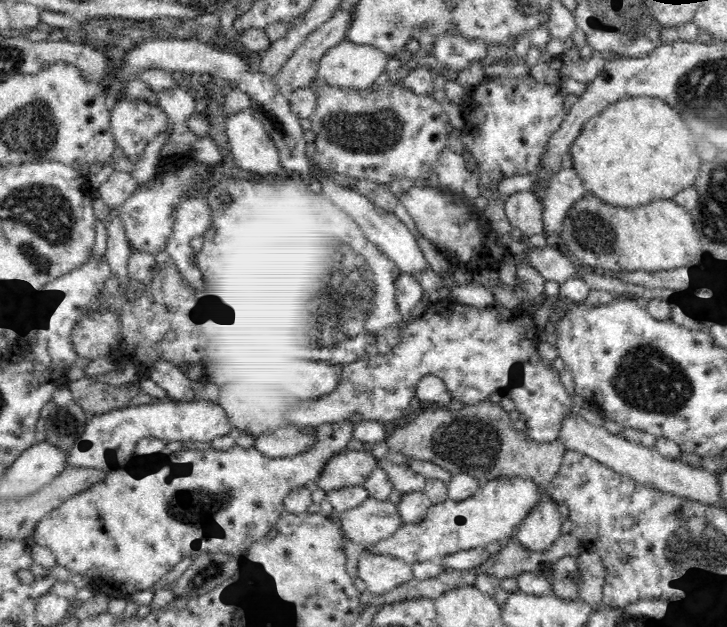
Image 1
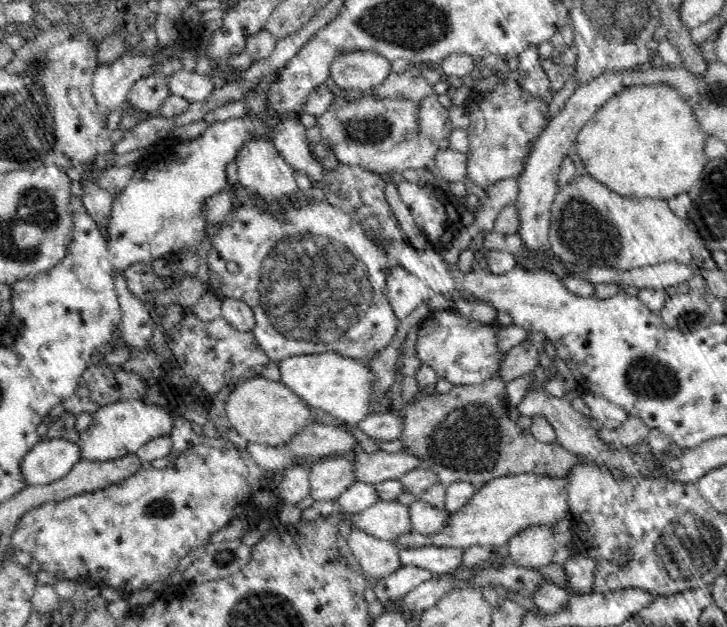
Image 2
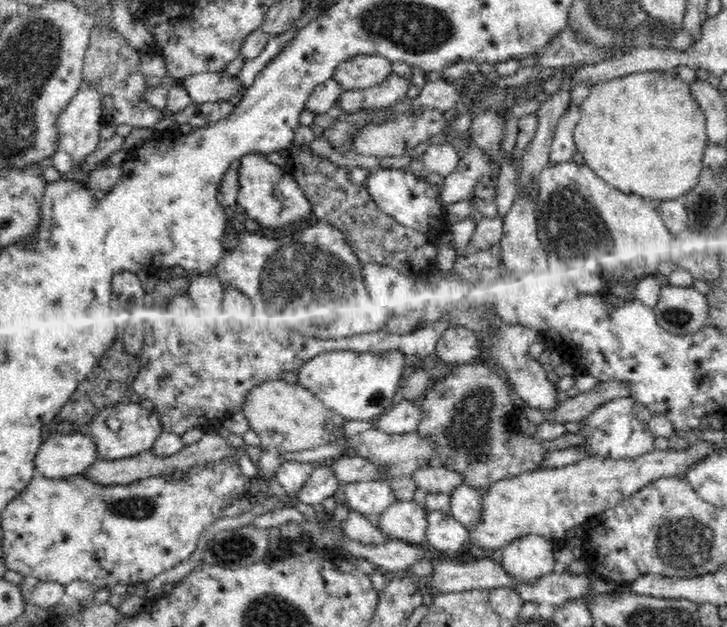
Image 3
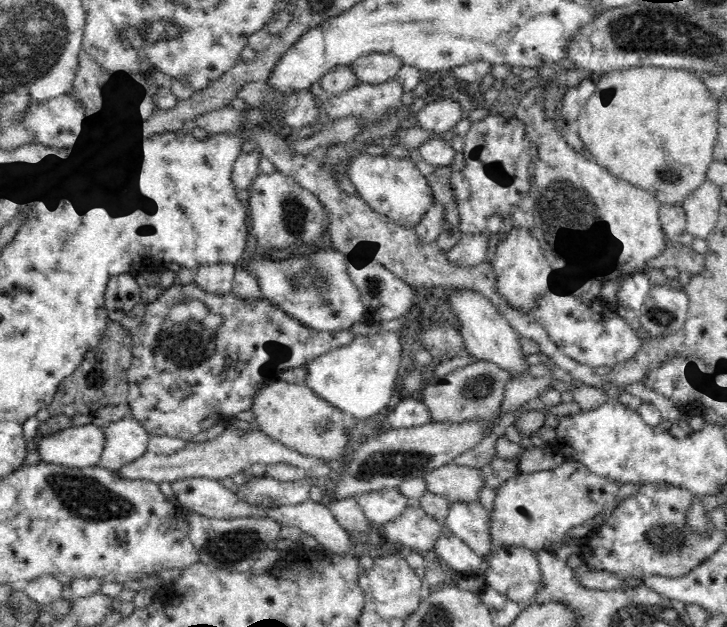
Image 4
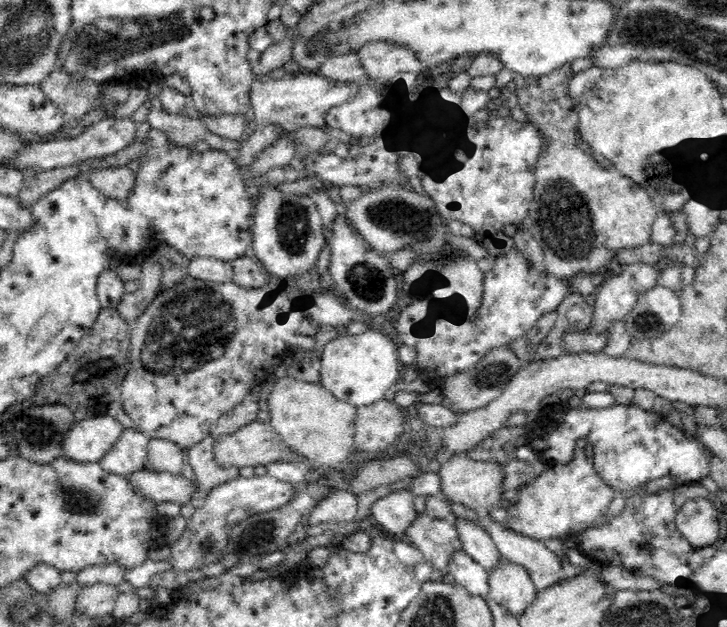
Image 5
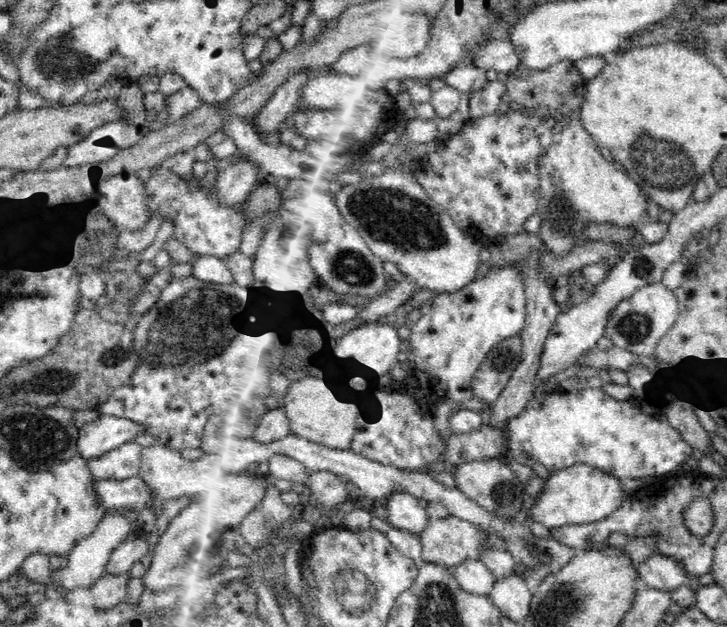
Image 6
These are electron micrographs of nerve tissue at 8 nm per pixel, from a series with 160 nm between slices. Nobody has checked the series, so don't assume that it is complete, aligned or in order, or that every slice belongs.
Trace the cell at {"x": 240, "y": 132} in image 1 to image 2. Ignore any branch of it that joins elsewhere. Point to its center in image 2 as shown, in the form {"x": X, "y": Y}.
{"x": 261, "y": 169}

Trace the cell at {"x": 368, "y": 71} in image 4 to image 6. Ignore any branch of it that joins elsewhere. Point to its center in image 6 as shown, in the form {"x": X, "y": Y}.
{"x": 401, "y": 36}

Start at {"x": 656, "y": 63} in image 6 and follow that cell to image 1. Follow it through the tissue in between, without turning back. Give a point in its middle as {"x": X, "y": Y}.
{"x": 640, "y": 150}

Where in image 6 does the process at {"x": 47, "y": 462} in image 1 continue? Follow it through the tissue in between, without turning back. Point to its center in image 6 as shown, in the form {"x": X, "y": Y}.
{"x": 107, "y": 434}

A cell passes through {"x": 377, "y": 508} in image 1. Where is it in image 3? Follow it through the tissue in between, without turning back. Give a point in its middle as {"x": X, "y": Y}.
{"x": 406, "y": 520}

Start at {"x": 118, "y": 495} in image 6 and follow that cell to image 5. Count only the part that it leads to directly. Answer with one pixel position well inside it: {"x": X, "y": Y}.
{"x": 159, "y": 488}

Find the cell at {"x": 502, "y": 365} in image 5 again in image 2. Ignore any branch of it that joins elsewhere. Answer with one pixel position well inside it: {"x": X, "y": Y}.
{"x": 467, "y": 435}

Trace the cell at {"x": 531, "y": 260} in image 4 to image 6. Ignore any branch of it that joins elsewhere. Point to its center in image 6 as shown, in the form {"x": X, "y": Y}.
{"x": 452, "y": 333}

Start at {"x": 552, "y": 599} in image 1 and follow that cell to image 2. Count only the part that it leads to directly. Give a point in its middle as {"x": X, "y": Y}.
{"x": 596, "y": 611}

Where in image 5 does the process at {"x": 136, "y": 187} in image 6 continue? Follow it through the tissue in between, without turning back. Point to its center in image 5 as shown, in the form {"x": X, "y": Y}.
{"x": 117, "y": 184}

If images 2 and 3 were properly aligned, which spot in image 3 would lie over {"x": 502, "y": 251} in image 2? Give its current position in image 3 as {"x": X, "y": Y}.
{"x": 497, "y": 252}

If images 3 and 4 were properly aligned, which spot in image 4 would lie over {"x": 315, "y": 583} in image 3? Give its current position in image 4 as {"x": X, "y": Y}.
{"x": 310, "y": 584}

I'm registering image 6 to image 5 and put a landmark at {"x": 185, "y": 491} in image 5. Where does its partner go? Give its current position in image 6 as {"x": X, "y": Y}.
{"x": 184, "y": 496}

